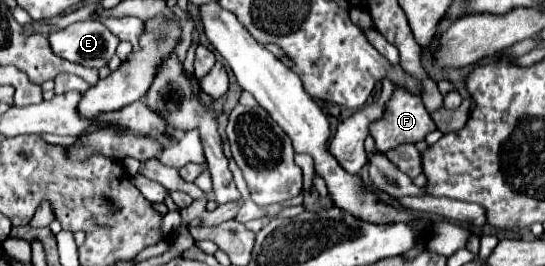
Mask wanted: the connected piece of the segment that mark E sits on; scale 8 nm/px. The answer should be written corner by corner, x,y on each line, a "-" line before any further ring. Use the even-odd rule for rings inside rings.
93,18
53,32
47,40
57,56
89,68
107,66
119,44
119,38

